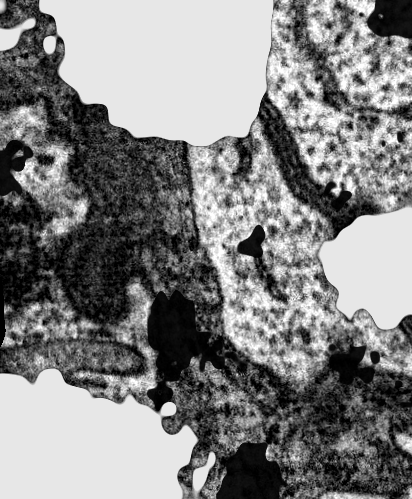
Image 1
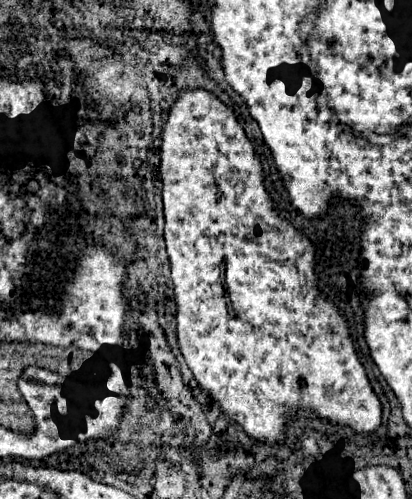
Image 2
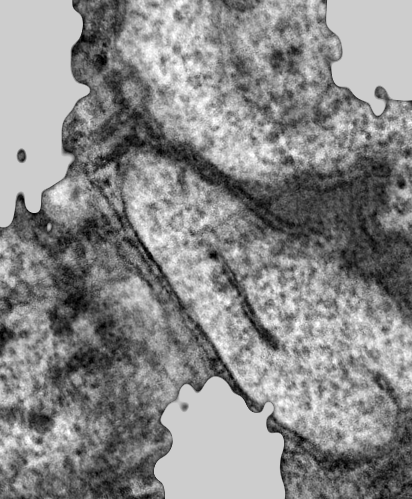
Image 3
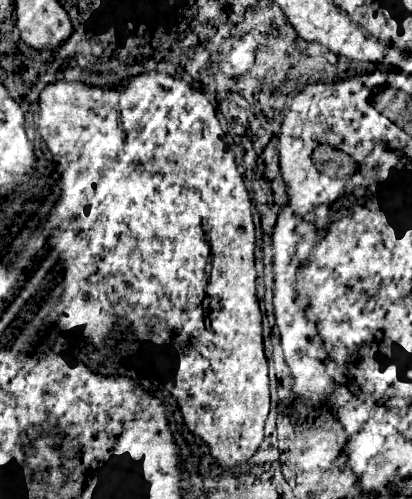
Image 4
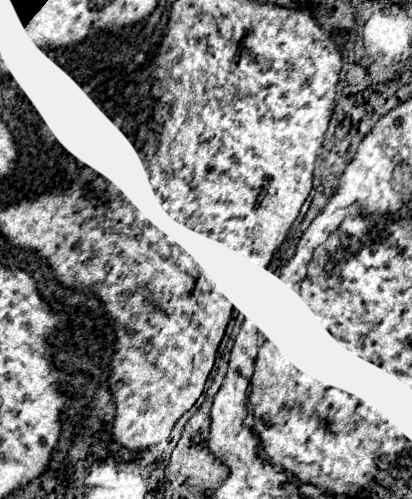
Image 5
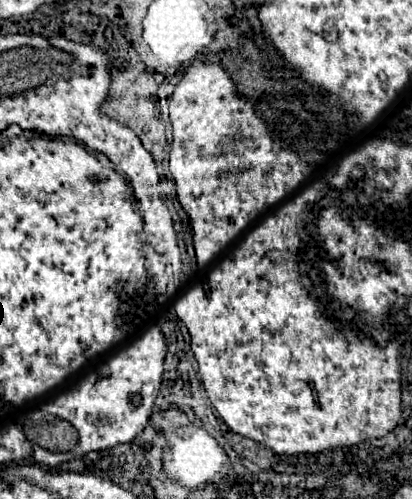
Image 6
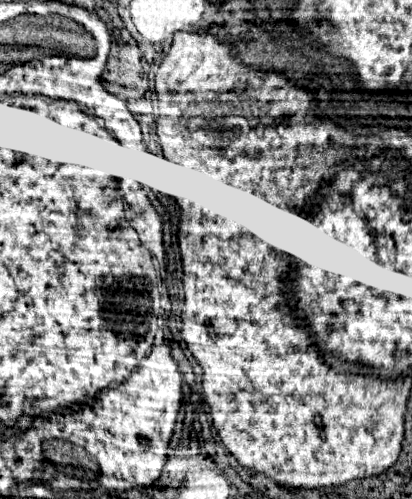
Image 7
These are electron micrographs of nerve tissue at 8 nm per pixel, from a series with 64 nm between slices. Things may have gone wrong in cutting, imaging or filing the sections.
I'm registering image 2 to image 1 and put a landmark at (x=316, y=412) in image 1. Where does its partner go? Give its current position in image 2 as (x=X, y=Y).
(x=262, y=437)

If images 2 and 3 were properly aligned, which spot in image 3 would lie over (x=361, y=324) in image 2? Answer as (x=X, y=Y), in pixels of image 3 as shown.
(x=398, y=294)

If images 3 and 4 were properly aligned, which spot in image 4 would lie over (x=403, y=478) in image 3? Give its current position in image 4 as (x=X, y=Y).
(x=150, y=44)

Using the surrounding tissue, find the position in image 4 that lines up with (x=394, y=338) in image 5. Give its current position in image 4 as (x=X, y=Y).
(x=400, y=285)

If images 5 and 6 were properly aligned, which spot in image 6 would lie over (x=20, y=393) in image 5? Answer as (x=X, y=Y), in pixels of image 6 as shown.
(x=313, y=60)

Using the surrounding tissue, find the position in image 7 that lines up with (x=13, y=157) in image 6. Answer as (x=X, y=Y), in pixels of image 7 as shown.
(x=0, y=163)

